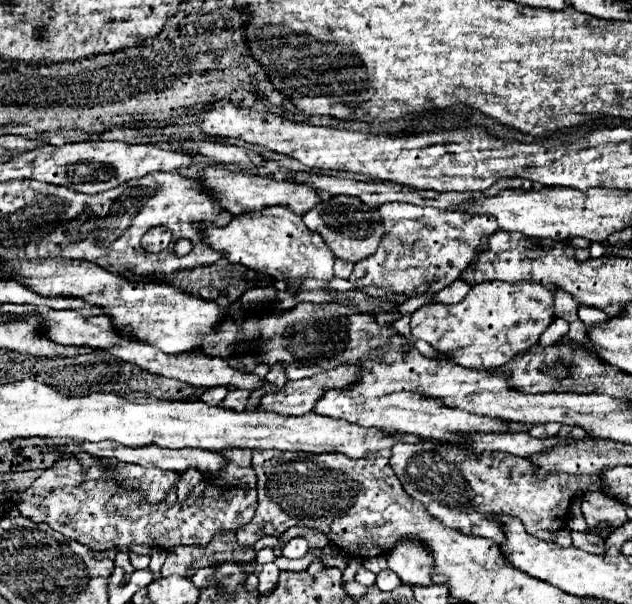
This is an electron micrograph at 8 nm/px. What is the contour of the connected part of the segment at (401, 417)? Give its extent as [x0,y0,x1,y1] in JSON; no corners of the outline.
[313,388,509,442]

